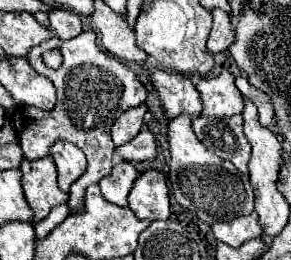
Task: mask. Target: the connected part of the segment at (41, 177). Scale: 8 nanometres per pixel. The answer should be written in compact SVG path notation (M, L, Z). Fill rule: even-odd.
M50 155L36 161L22 159L20 169L22 169L22 189L34 213L32 223L42 221L52 207L68 201L68 193L58 189L56 165Z

